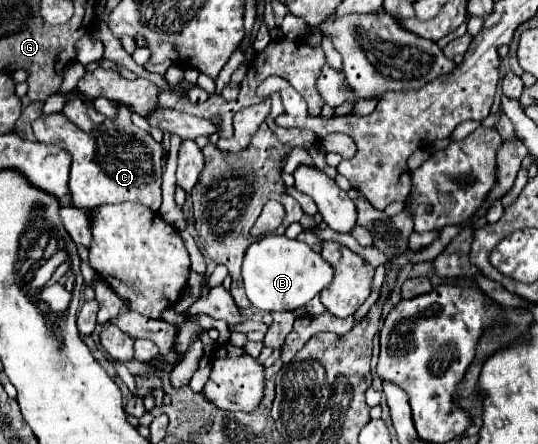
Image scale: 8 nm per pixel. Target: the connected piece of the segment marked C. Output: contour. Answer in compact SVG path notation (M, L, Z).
M126 106L118 108L116 118L108 118L108 126L98 126L90 134L76 128L62 114L40 116L32 122L32 130L38 142L56 144L72 156L68 192L74 208L138 202L152 212L158 212L162 204L162 146L148 132L132 124L130 110Z

